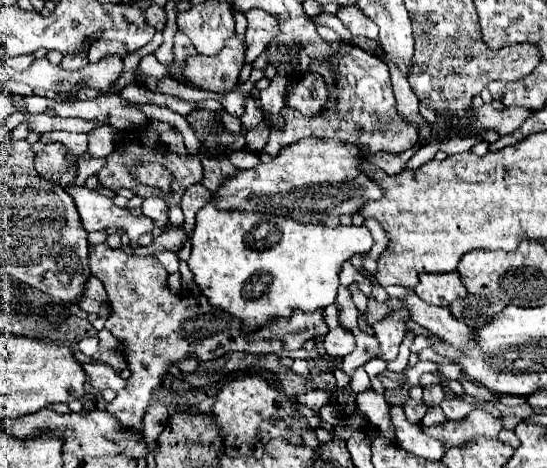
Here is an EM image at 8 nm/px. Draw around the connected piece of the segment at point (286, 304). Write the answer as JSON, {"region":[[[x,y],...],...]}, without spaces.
{"region":[[[206,203],[196,213],[196,229],[192,233],[192,255],[188,259],[188,267],[194,273],[194,281],[200,285],[202,295],[206,295],[212,305],[240,317],[244,331],[254,331],[274,317],[288,317],[292,309],[318,311],[332,305],[336,301],[336,291],[340,285],[342,263],[354,255],[368,253],[372,245],[374,239],[366,225],[312,225],[270,213],[236,209],[224,211],[214,203]]]}

